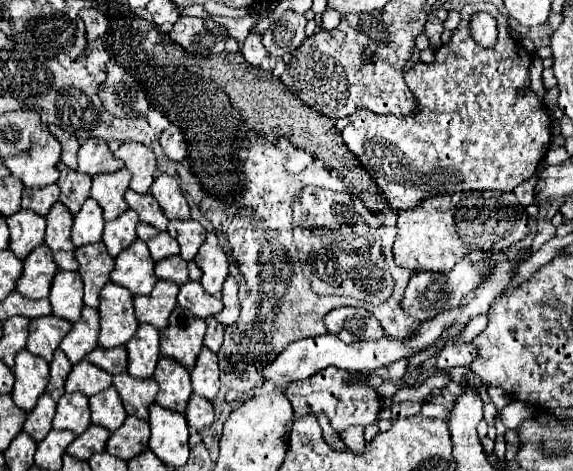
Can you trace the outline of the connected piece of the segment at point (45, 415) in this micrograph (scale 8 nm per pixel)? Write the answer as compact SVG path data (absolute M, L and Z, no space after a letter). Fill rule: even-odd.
M42 394L38 398L38 404L26 418L24 432L28 432L36 442L42 442L46 438L46 434L52 430L54 412L56 412L56 402L48 394Z

